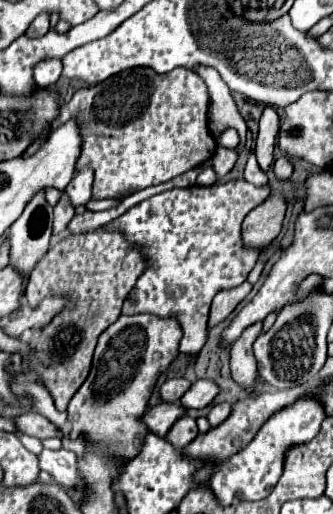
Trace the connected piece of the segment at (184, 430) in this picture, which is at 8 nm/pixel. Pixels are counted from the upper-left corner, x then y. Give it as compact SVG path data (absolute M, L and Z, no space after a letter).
M183 415L183 417L171 427L171 431L167 433L167 441L169 441L171 445L183 449L183 447L187 447L197 435L199 435L199 429L197 429L195 417Z

